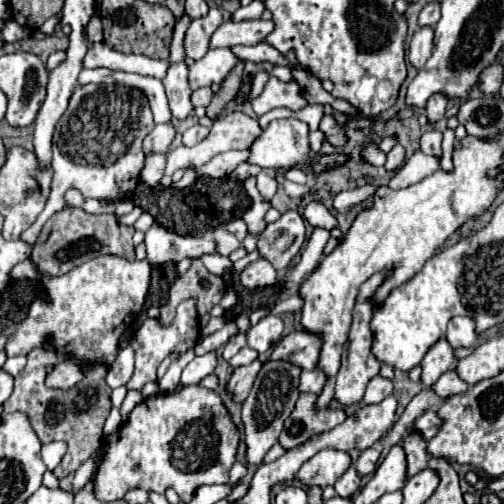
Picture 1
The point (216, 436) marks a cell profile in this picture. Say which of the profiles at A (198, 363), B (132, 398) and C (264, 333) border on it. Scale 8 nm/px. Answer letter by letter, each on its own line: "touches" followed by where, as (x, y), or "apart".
A: touches (188, 384)
B: touches (131, 410)
C: apart

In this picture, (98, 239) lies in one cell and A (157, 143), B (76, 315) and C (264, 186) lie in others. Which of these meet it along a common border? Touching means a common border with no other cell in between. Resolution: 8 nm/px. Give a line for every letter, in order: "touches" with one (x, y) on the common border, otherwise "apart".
A: apart
B: touches (88, 260)
C: apart

